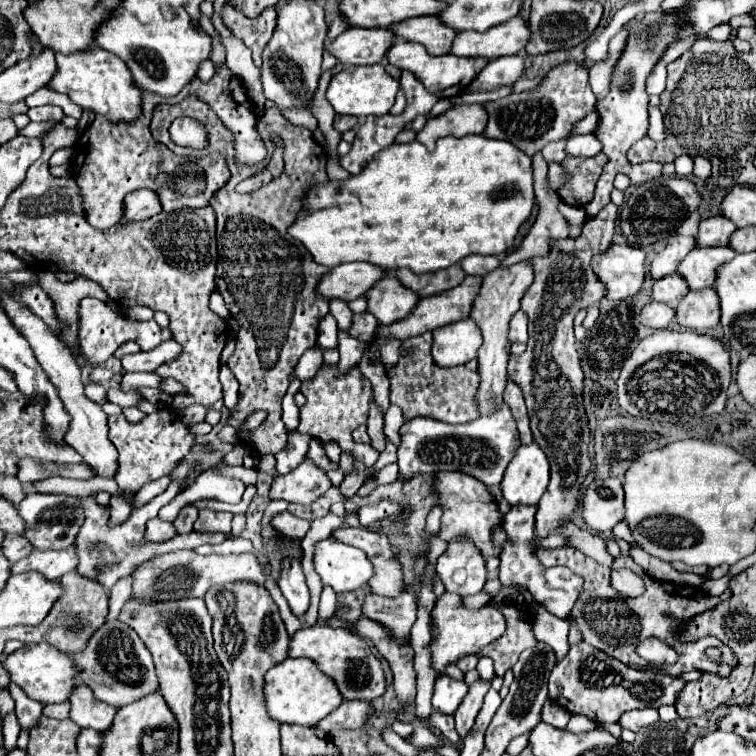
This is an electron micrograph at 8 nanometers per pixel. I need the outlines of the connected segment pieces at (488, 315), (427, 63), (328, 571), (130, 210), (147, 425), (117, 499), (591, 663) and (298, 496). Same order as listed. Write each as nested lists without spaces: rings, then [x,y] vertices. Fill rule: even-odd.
[[[519,261],[509,269],[495,269],[483,277],[483,285],[479,289],[479,295],[473,301],[469,317],[477,323],[483,335],[483,345],[479,349],[479,397],[477,405],[481,413],[487,413],[495,401],[503,401],[503,381],[507,381],[507,361],[509,361],[509,351],[507,351],[507,333],[509,333],[509,319],[513,317],[515,311],[519,311],[519,303],[523,299],[523,293],[533,281],[531,273],[531,263],[529,261]]]
[[[393,41],[385,57],[387,57],[387,63],[391,63],[403,71],[411,71],[423,83],[423,87],[429,93],[435,93],[437,97],[453,97],[453,95],[465,91],[467,85],[479,75],[479,69],[483,69],[483,65],[487,63],[487,61],[455,57],[455,55],[427,57],[427,53],[423,53],[423,45],[411,45],[409,41]]]
[[[329,537],[315,543],[313,565],[323,585],[333,587],[337,593],[365,587],[373,575],[373,565],[363,551]]]
[[[141,189],[141,191],[133,191],[133,193],[125,195],[121,219],[143,221],[143,219],[157,215],[159,211],[161,211],[159,197],[155,197],[155,193],[151,193],[149,189]]]
[[[123,415],[109,417],[109,439],[119,451],[119,471],[115,481],[121,491],[137,493],[145,483],[167,475],[191,449],[195,435],[177,415],[147,415],[141,423],[129,423]]]
[[[111,495],[111,507],[115,513],[115,521],[123,521],[123,517],[127,517],[127,513],[131,513],[131,505],[121,497],[121,495]]]
[[[585,643],[571,645],[567,657],[557,663],[549,675],[549,697],[563,705],[569,713],[581,713],[593,719],[597,725],[617,723],[619,717],[629,709],[673,705],[677,695],[685,687],[679,677],[665,675],[655,669],[637,669],[623,665],[615,657],[589,647]]]
[[[309,457],[289,475],[275,477],[271,485],[271,499],[285,499],[289,503],[313,503],[331,487],[327,473],[317,467]]]

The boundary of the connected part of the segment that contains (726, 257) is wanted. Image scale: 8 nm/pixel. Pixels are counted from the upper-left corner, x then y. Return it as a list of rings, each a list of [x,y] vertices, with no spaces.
[[[695,247],[677,267],[689,289],[703,289],[715,285],[715,269],[735,257],[731,247]]]

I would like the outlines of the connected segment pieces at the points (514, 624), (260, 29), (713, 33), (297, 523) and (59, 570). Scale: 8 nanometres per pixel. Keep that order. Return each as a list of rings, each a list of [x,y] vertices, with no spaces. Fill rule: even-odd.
[[[491,601],[489,605],[497,607],[505,615],[507,629],[495,643],[491,643],[489,647],[483,647],[477,655],[479,657],[491,657],[495,663],[495,675],[503,677],[505,671],[509,671],[515,665],[521,651],[537,645],[537,639],[533,635],[531,617],[527,611],[523,611],[523,607],[501,605],[495,601]]]
[[[227,5],[221,9],[221,19],[223,19],[223,25],[227,29],[231,29],[231,33],[235,37],[239,37],[247,47],[251,47],[253,63],[257,67],[261,67],[263,47],[269,43],[271,33],[275,29],[275,9],[269,9],[257,21],[249,21],[241,13],[235,13],[235,9],[231,9],[231,5]]]
[[[721,24],[715,26],[707,35],[703,35],[705,39],[713,39],[713,41],[727,41],[729,39],[729,35],[731,33],[731,27],[729,24]]]
[[[283,511],[283,513],[279,513],[279,515],[275,515],[275,517],[271,519],[271,525],[273,525],[275,529],[279,529],[281,533],[289,535],[289,537],[299,537],[299,539],[301,539],[301,537],[305,537],[311,521],[299,519],[299,517]]]
[[[75,547],[63,551],[33,551],[29,557],[11,565],[11,573],[37,571],[43,577],[57,581],[75,569]]]

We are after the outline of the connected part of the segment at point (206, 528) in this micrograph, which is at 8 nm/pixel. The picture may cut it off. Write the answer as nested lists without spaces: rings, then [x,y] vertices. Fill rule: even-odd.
[[[199,509],[199,517],[193,525],[193,531],[229,535],[231,533],[231,519],[233,519],[231,513],[219,513],[213,509]]]

